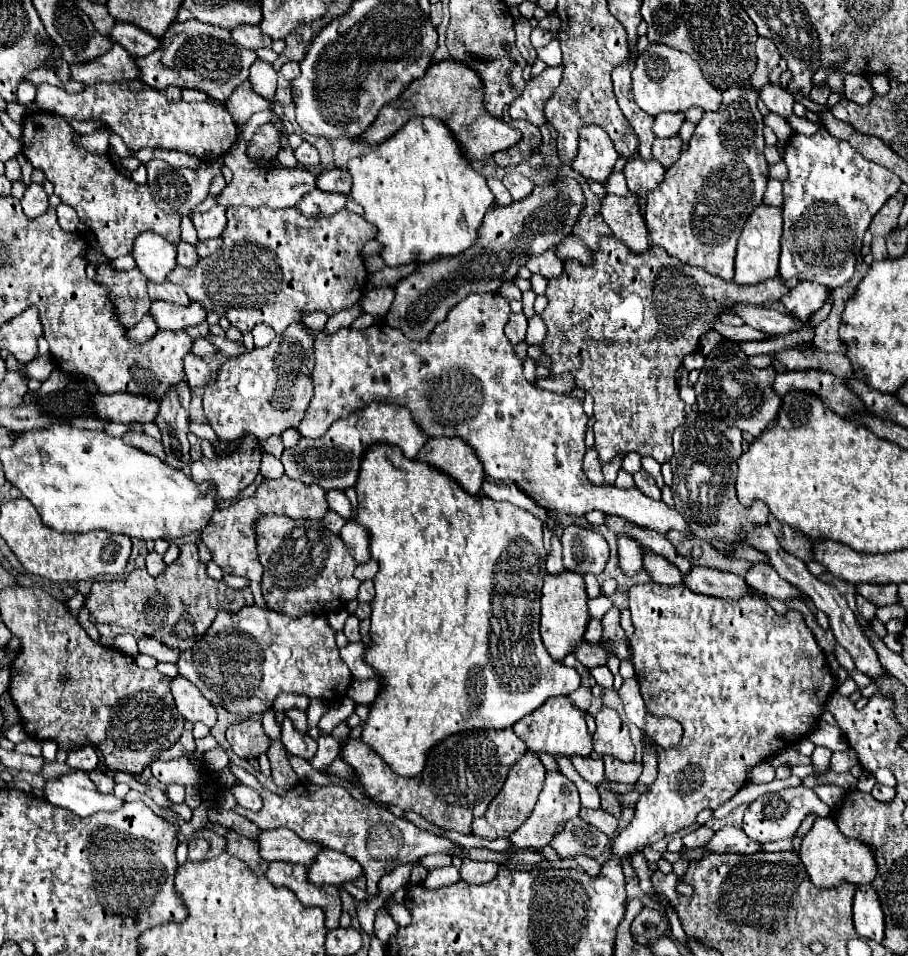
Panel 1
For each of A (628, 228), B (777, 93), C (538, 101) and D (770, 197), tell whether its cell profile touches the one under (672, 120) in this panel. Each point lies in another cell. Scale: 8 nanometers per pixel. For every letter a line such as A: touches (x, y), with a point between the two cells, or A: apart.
A: apart
B: apart
C: apart
D: apart

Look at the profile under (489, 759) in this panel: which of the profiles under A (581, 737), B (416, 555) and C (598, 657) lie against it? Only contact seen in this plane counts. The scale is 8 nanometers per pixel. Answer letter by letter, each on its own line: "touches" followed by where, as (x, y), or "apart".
A: touches (520, 738)
B: touches (429, 752)
C: apart

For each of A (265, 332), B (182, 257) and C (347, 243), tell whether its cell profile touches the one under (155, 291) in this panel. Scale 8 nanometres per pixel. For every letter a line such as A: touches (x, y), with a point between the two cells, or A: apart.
A: apart
B: apart
C: touches (181, 287)

